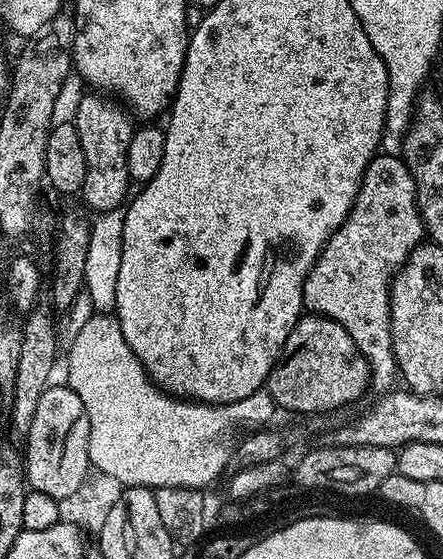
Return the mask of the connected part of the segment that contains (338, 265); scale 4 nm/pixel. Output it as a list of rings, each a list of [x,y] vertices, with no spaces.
[[[377,154],[366,166],[356,200],[347,218],[324,244],[320,257],[308,271],[304,283],[304,308],[309,313],[338,322],[338,326],[342,326],[342,330],[354,338],[354,346],[358,346],[368,364],[371,391],[373,388],[376,394],[393,391],[395,384],[392,383],[398,380],[396,355],[392,349],[392,280],[425,236],[424,219],[418,210],[416,187],[410,170],[400,156]]]

